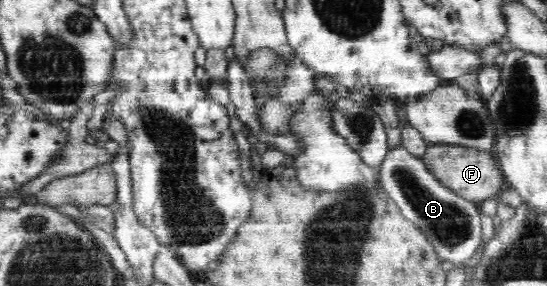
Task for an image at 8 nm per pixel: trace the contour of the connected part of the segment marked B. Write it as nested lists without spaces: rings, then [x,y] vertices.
[[[402,145],[386,153],[379,169],[381,186],[397,204],[404,218],[422,229],[442,261],[465,264],[476,260],[479,248],[483,245],[480,224],[482,212],[478,202],[466,200],[446,188],[426,168],[420,157],[414,156]]]

